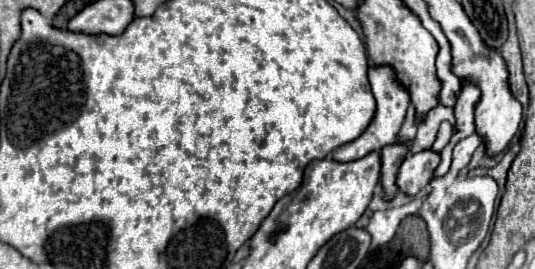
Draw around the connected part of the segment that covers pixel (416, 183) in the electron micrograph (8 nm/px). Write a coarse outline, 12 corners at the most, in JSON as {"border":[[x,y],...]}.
{"border":[[435,151],[407,155],[397,171],[397,189],[409,197],[431,181]]}

